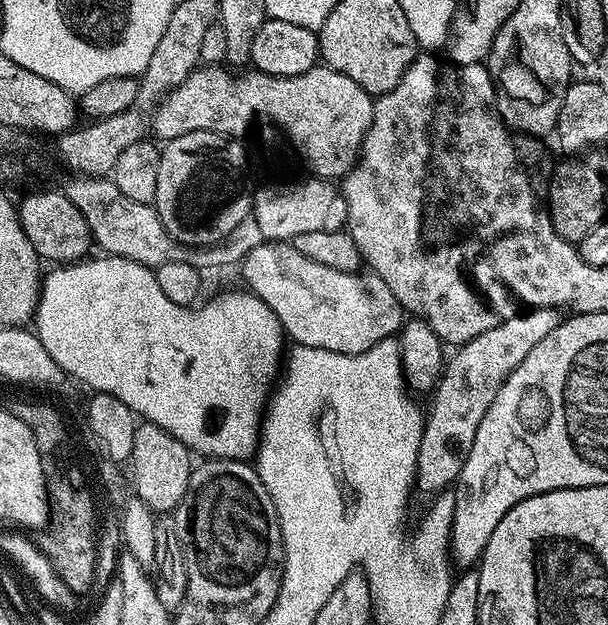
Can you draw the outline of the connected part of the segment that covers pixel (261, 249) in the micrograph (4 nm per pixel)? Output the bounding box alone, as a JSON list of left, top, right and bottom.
[242,241,406,355]

